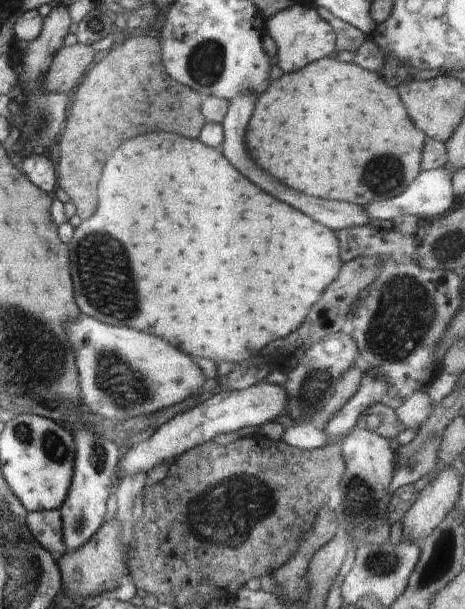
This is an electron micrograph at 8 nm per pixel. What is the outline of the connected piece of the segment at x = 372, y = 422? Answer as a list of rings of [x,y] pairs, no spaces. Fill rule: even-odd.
[[[379,401],[368,406],[357,419],[357,427],[363,427],[384,436],[386,439],[395,438],[405,430],[395,410]]]

